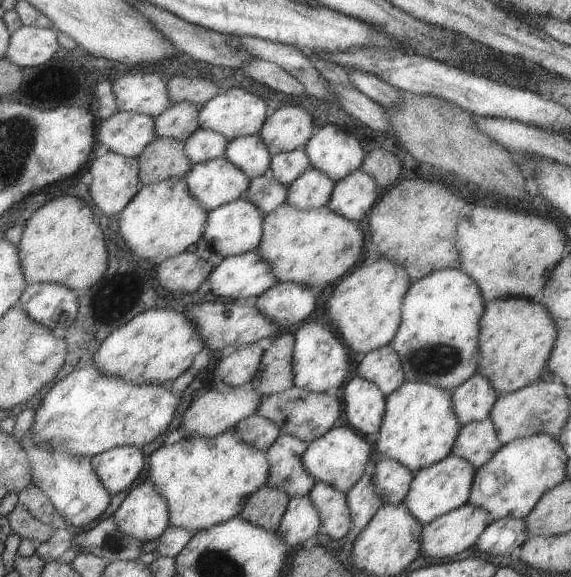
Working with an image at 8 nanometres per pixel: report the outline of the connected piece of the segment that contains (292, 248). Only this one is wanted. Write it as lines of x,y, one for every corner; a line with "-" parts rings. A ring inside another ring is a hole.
284,202
275,207
263,217
260,243
255,247
258,257
267,262
269,270
278,282
292,282
309,288
320,288
327,283
336,281
338,277
343,277
349,273
360,257
360,252
364,251
364,235
358,229
357,222
343,218
336,212
329,211
326,206
311,210
299,210

